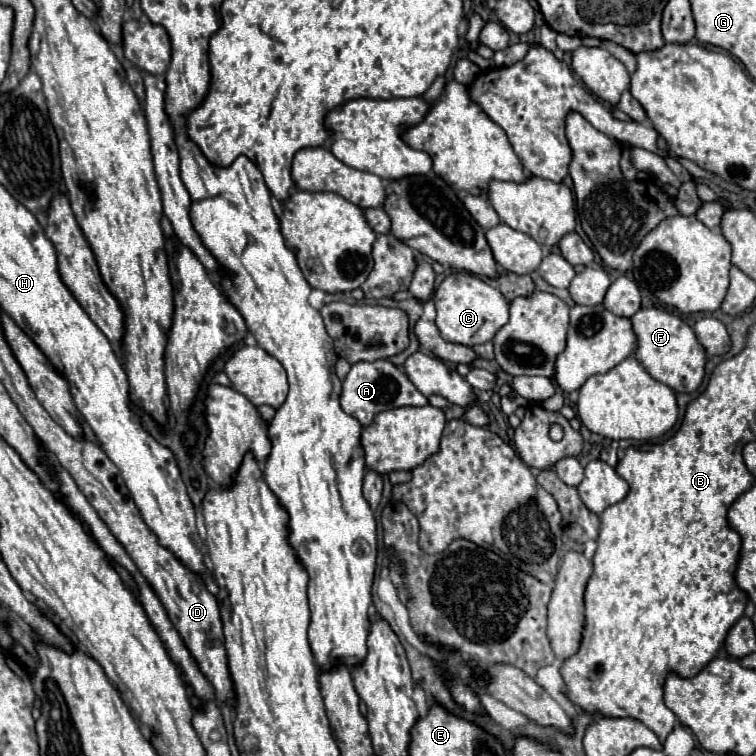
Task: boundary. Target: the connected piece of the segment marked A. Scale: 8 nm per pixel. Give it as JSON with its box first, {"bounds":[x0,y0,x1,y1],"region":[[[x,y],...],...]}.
{"bounds":[340,359,428,427],"region":[[[378,359],[378,361],[360,361],[360,363],[354,363],[352,369],[348,371],[344,383],[342,383],[342,397],[340,397],[340,403],[342,403],[342,409],[356,417],[362,427],[368,427],[374,419],[376,413],[380,411],[388,411],[388,409],[396,409],[396,407],[422,407],[422,405],[428,405],[428,399],[410,383],[410,379],[406,377],[406,373],[392,365],[390,361],[386,359]]]}

